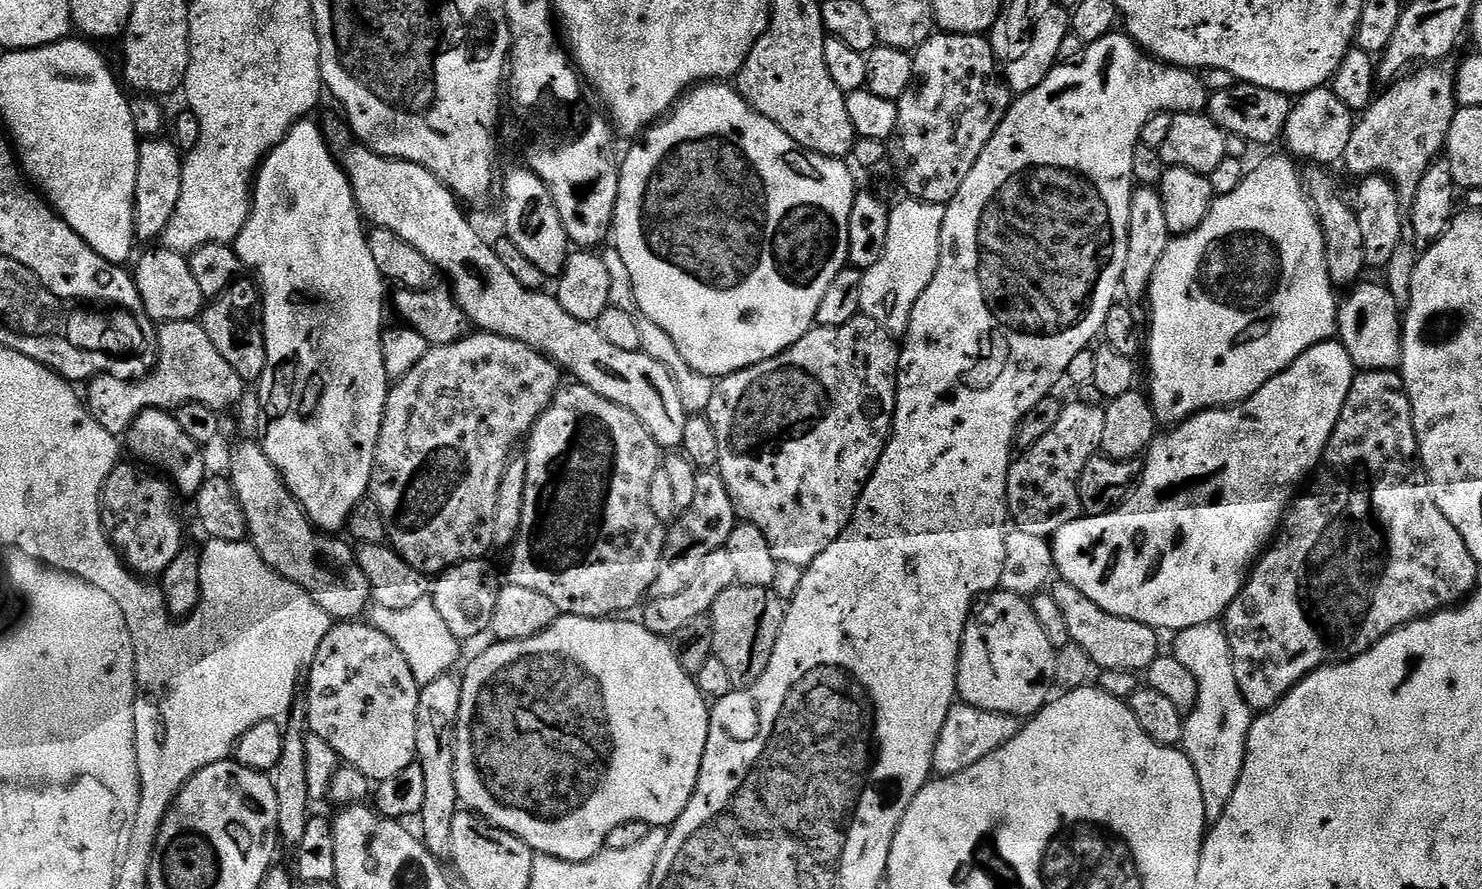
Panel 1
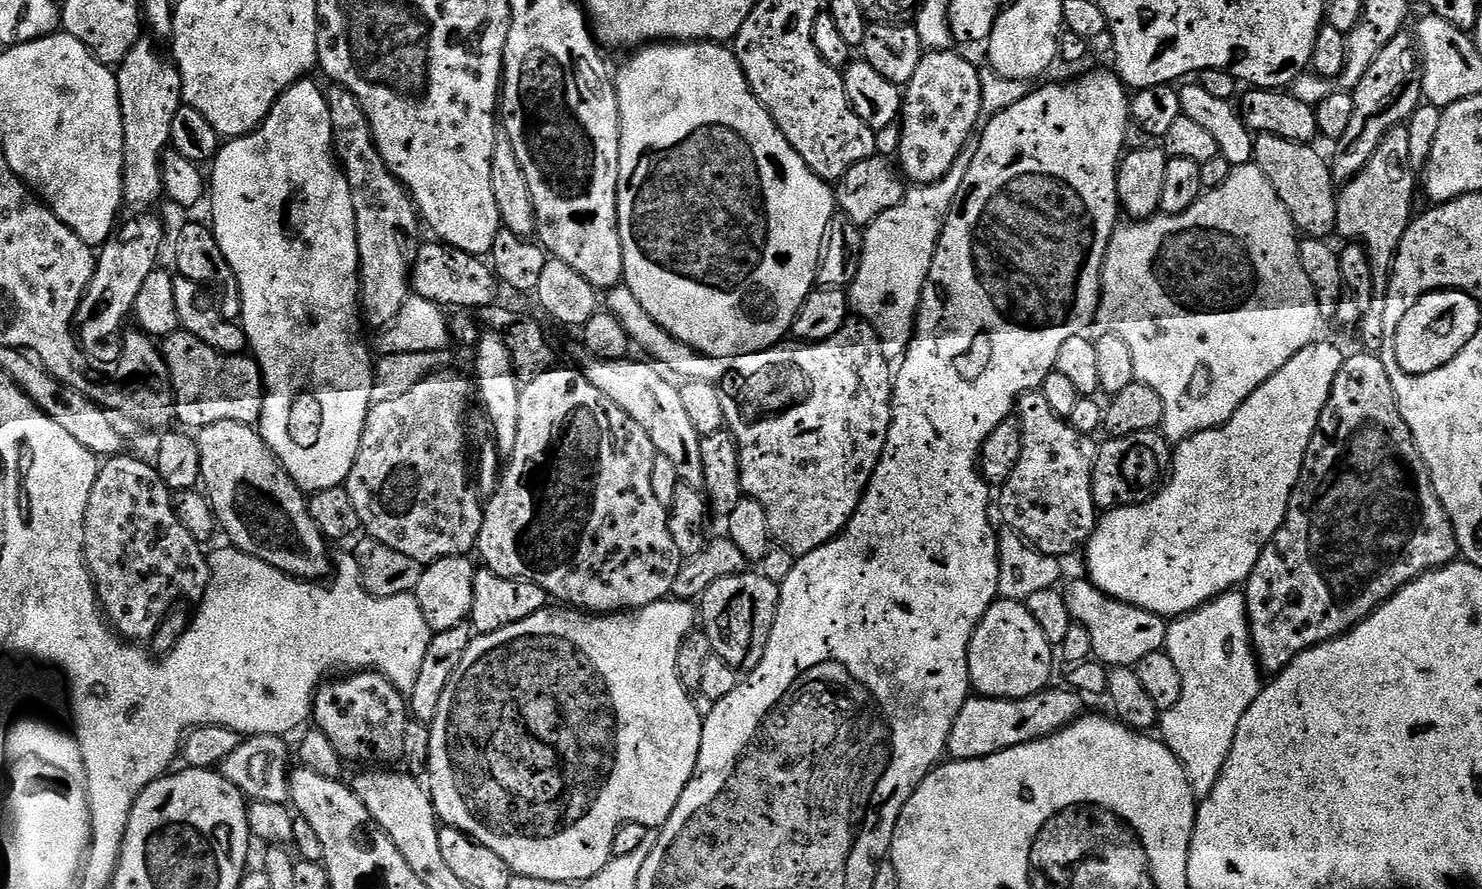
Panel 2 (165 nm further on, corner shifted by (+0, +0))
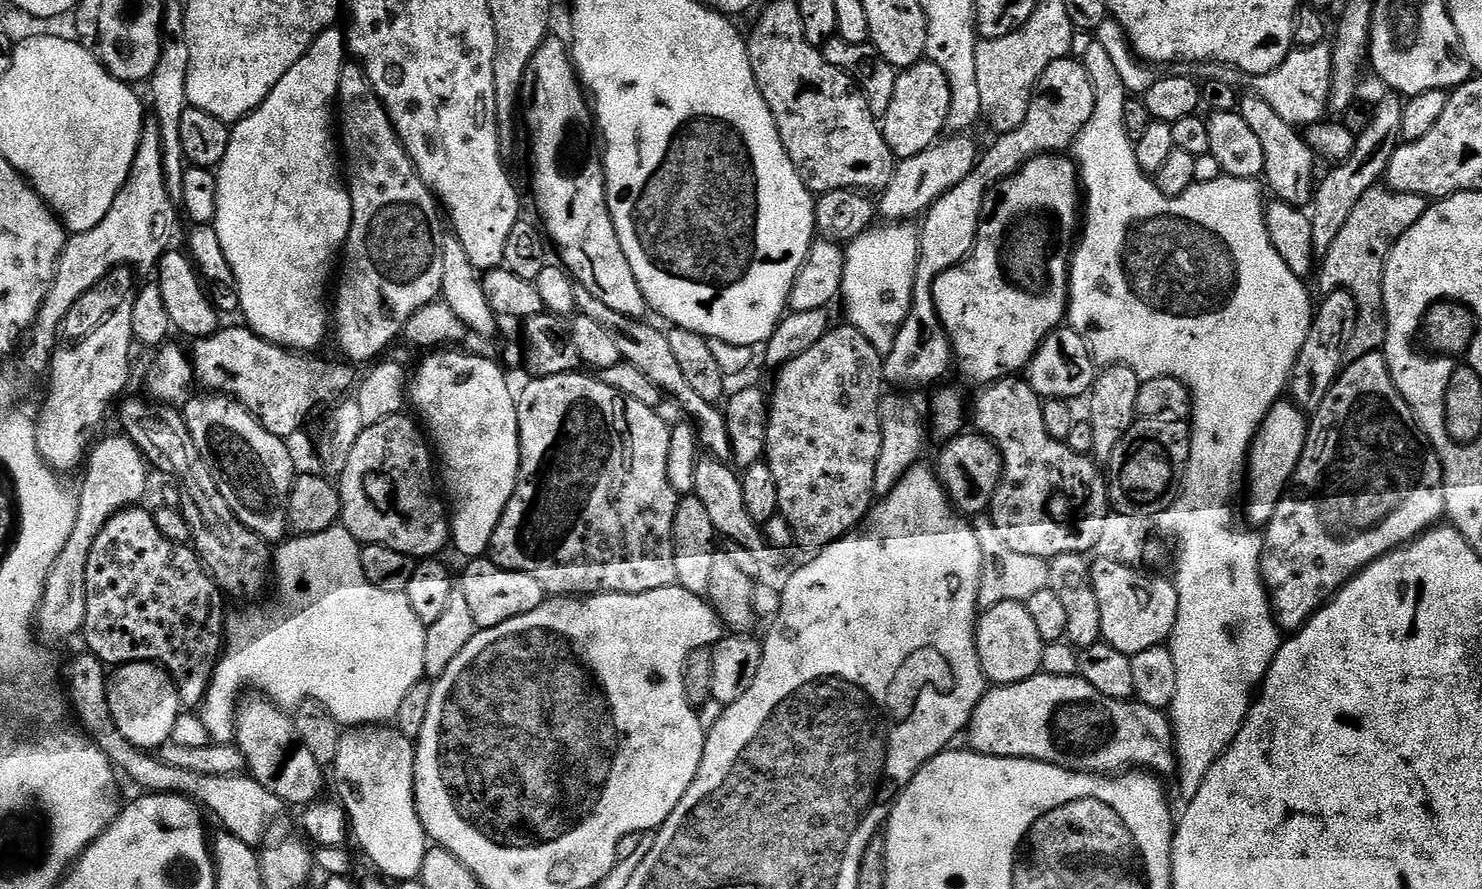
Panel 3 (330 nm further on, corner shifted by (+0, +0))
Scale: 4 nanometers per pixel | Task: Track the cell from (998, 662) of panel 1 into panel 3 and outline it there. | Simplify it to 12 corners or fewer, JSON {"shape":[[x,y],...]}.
{"shape":[[1018,602],[987,609],[976,649],[993,685],[1037,675],[1044,639]]}

